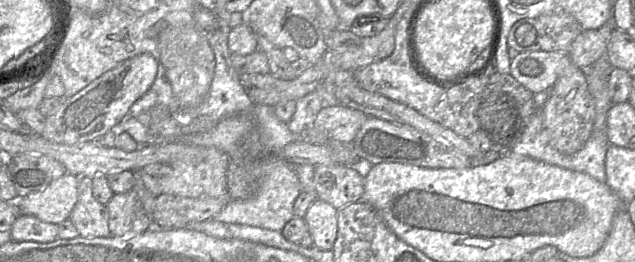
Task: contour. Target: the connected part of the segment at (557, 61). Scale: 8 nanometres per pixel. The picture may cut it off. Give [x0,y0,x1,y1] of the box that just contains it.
[510,52,570,93]

